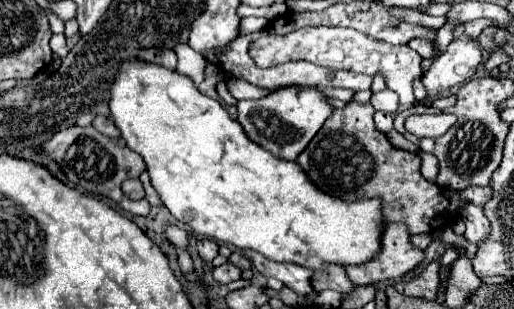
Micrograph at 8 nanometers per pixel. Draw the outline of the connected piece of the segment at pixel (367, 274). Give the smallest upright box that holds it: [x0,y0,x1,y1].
[346,224,424,286]

